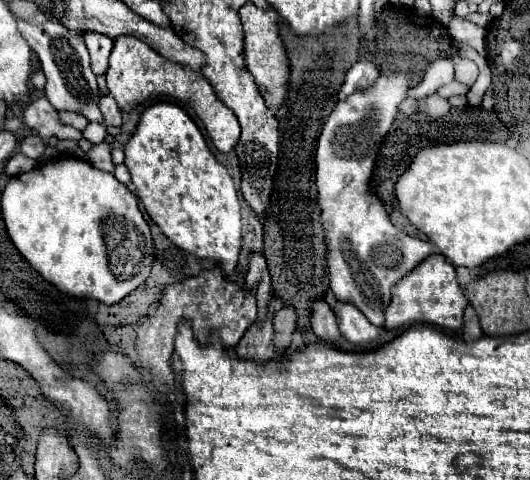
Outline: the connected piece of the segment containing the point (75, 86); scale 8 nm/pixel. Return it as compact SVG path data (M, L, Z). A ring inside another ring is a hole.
M17 18L19 32L23 38L29 42L31 50L39 56L43 72L47 76L47 86L45 86L45 96L53 104L55 110L71 110L83 114L89 122L101 122L101 112L99 112L99 92L97 92L97 80L95 74L91 72L91 62L89 62L89 52L83 44L83 40L69 28L61 26L55 20L47 20L43 24L29 24L21 18Z

